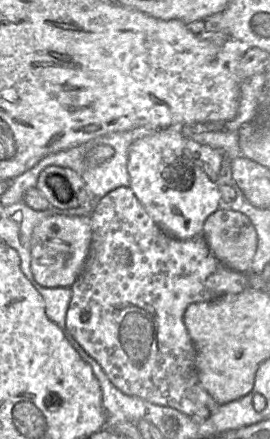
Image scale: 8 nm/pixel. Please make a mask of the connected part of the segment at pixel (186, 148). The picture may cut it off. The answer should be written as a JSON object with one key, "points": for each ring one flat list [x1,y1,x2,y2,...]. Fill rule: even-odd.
{"points":[[181,126,159,129,153,133,134,141,128,152,127,170,130,177,130,189,136,198,143,205,152,220,167,234,181,240,187,240,202,236,202,230,206,219,219,209,221,193,219,190,219,176,222,164,225,162,225,155,222,151,208,145,200,144,190,138,185,137,180,131]]}

